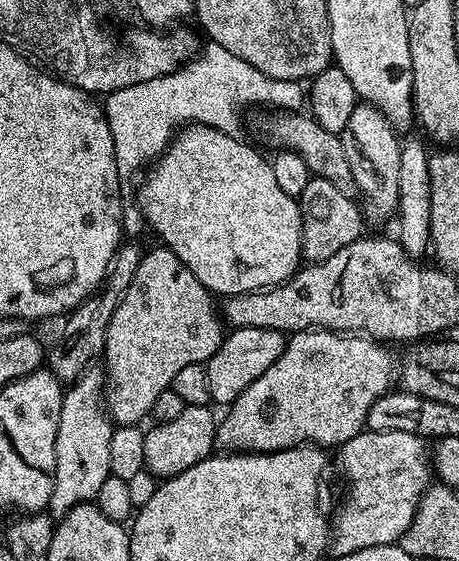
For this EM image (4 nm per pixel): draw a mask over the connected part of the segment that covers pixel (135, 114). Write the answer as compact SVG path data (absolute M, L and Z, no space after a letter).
M208 41L190 62L184 62L179 69L106 95L105 113L109 132L113 132L117 172L127 179L150 167L162 157L171 139L184 126L212 126L225 134L238 135L243 126L243 110L250 106L271 106L267 108L275 112L302 111L305 106L304 83L273 80L273 76L257 72L253 64L245 64L241 56L233 56L233 52L221 48L221 44Z

